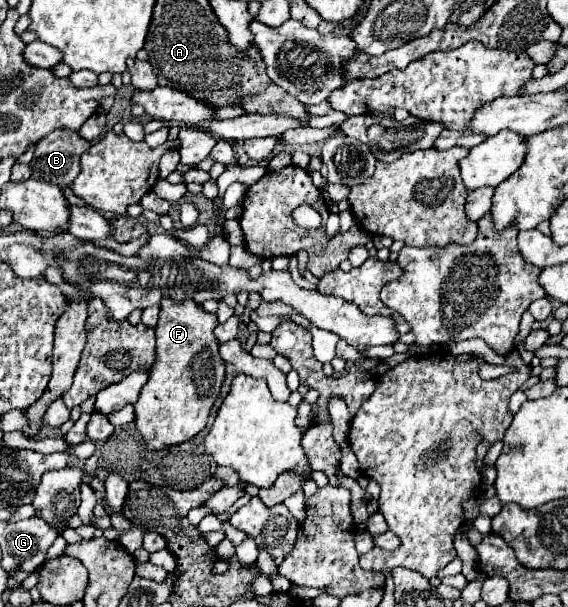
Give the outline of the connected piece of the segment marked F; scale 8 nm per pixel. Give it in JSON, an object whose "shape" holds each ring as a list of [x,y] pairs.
{"shape":[[[162,299],[162,311],[156,325],[156,363],[150,371],[148,383],[142,387],[140,399],[134,403],[136,429],[142,433],[144,443],[150,451],[160,451],[172,445],[186,443],[206,427],[212,405],[220,397],[220,389],[226,377],[226,365],[218,355],[218,339],[214,337],[216,325],[216,315],[206,313],[196,303],[184,301],[176,305],[172,299]]]}

